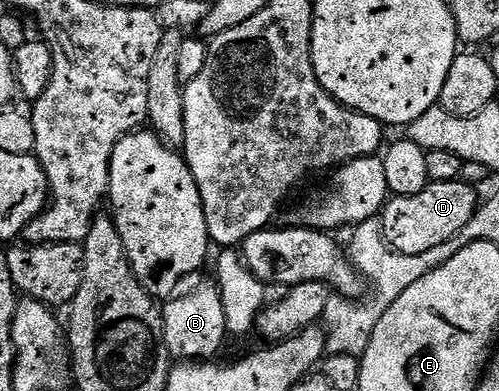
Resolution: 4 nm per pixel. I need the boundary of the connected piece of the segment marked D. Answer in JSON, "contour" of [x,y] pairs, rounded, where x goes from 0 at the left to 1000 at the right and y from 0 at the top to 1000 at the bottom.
{"contour":[[[924,463],[906,468],[862,465],[850,486],[832,499],[802,499],[784,506],[768,529],[764,545],[766,593],[786,627],[802,647],[858,647],[858,637],[874,637],[874,627],[890,627],[938,565],[946,565],[952,540],[962,527],[962,506],[948,476]]]}

